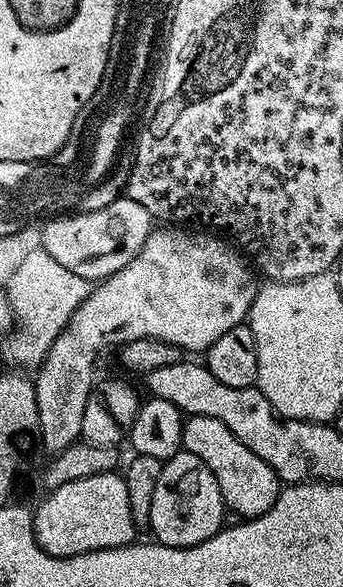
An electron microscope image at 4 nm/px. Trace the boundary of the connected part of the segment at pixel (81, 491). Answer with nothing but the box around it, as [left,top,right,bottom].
[33,474,137,559]

